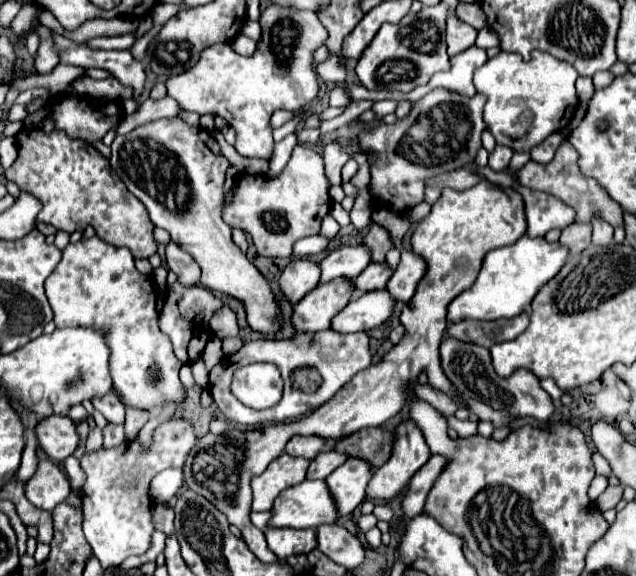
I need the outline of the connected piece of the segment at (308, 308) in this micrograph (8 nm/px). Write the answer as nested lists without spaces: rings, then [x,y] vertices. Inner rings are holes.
[[[332,279],[330,283],[320,283],[296,303],[292,313],[294,327],[308,333],[330,329],[330,321],[350,303],[354,291],[354,279]]]

